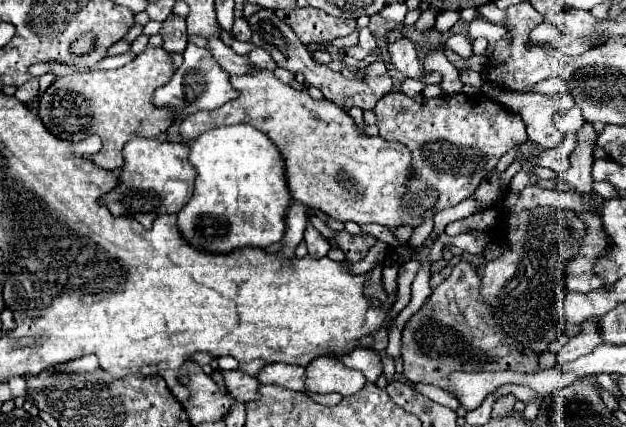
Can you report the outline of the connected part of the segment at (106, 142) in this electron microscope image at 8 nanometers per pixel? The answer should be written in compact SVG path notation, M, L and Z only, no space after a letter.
M147 48L133 62L117 70L73 72L57 78L39 100L39 118L47 130L61 140L79 142L91 134L103 140L103 150L95 156L101 168L117 170L123 166L123 146L135 136L157 138L173 124L173 114L167 108L153 104L153 92L165 86L175 74L171 56L163 48Z

